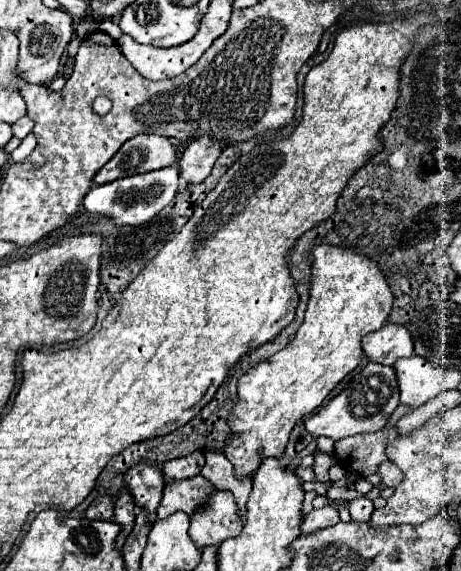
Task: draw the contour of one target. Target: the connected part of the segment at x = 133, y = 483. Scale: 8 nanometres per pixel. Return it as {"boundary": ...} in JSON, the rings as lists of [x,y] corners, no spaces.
{"boundary":[[[135,465],[131,473],[127,473],[127,487],[135,503],[147,511],[147,521],[155,523],[157,507],[161,501],[161,493],[165,487],[161,469],[151,465]]]}

